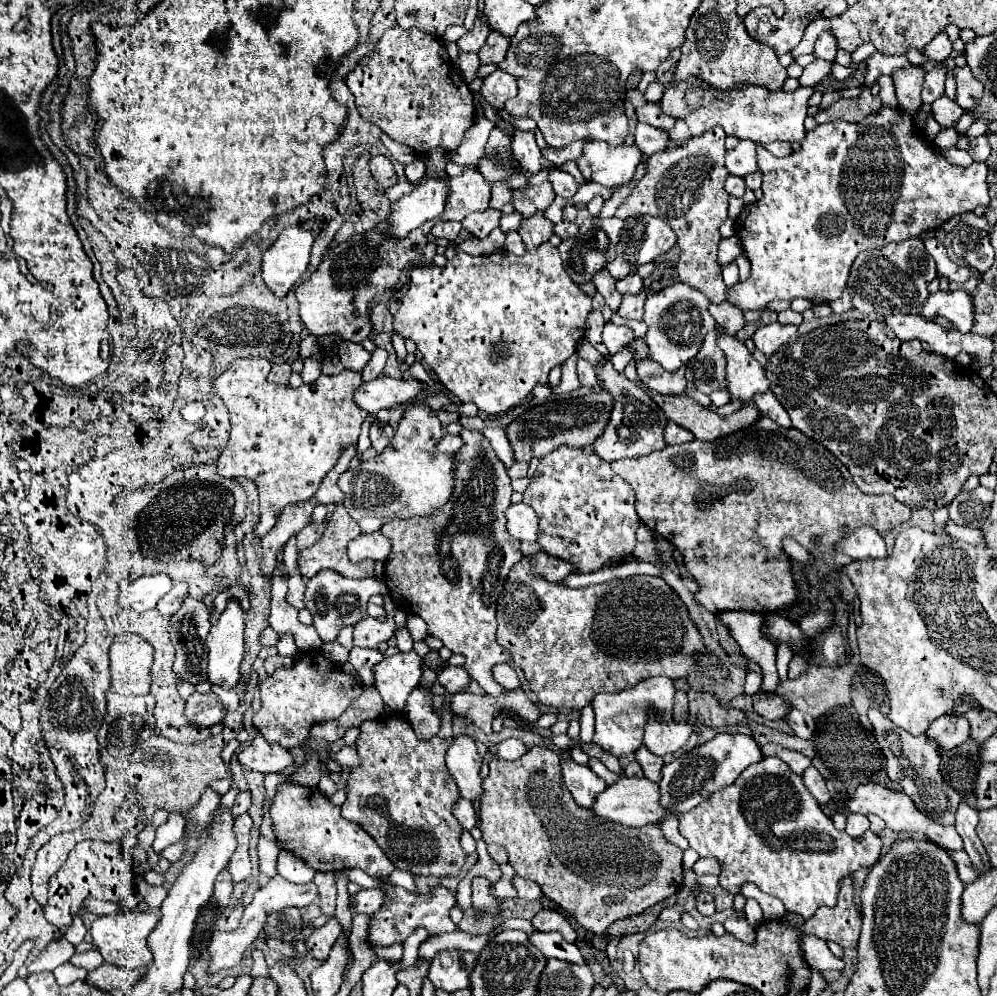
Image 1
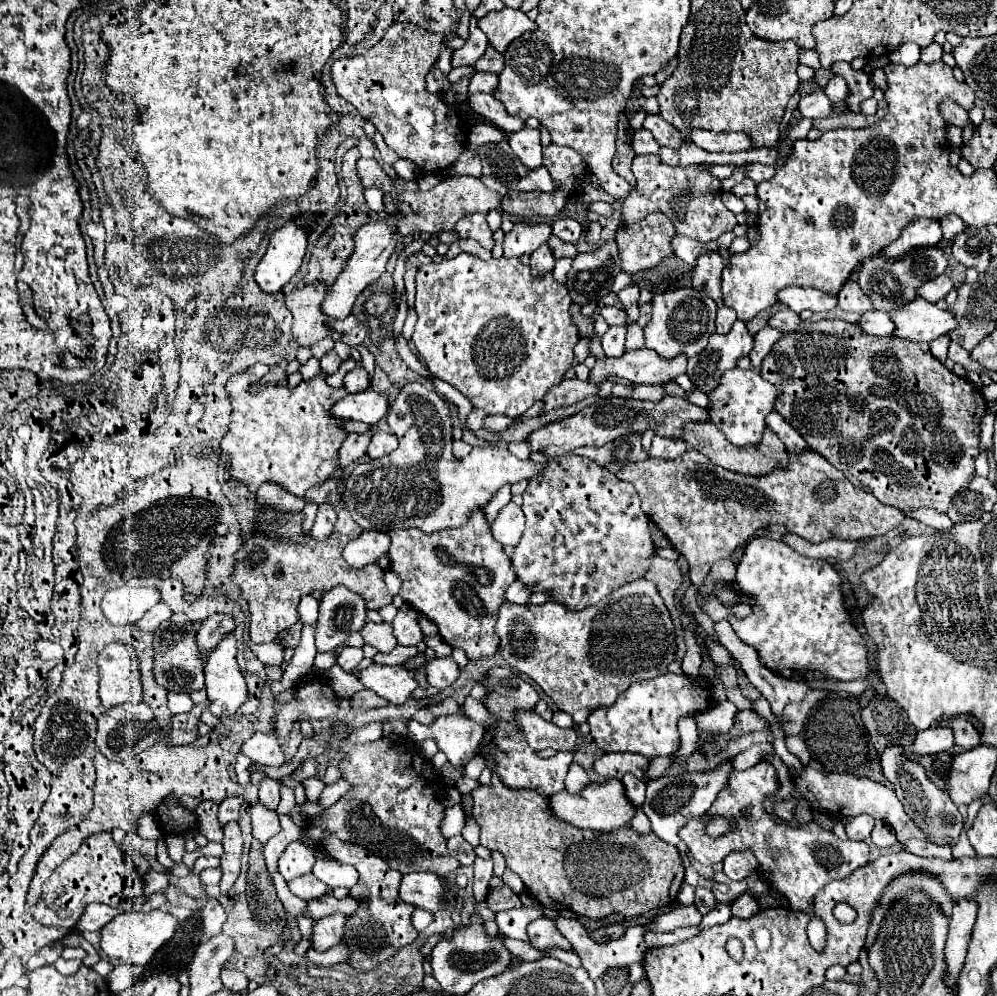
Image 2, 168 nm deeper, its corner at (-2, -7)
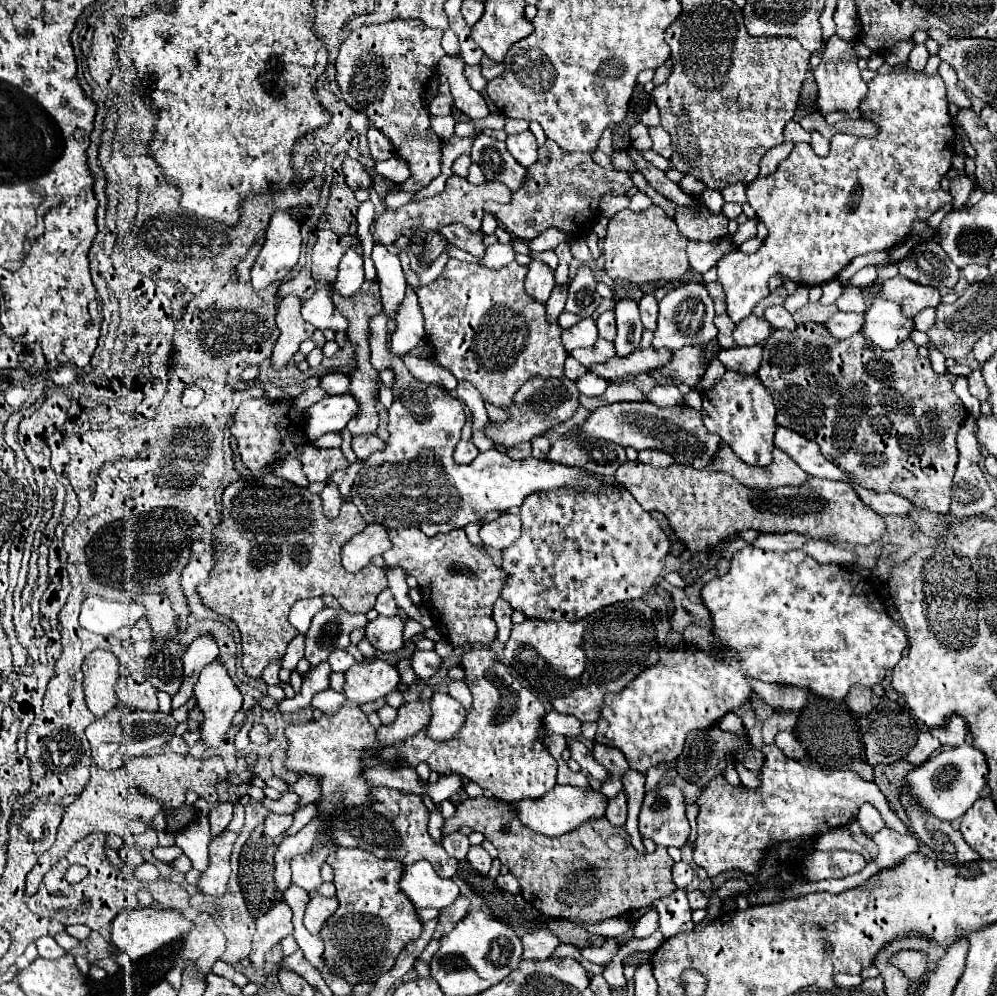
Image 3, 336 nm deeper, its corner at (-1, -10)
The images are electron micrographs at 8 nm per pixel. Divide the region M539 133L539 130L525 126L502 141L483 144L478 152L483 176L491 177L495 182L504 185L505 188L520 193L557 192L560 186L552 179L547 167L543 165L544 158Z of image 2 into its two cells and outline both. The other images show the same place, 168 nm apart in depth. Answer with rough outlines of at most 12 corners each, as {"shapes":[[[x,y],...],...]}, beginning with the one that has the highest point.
{"shapes":[[[523,127],[508,136],[523,166],[543,166],[539,130]],[[507,137],[483,144],[483,176],[511,191],[560,189],[544,165],[523,166]]]}

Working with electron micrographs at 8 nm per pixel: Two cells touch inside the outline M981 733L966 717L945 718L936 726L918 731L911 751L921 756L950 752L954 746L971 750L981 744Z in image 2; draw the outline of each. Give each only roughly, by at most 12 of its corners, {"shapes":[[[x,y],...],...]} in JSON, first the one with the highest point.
{"shapes":[[[966,717],[940,720],[951,727],[956,746],[971,750],[981,744],[981,730]],[[940,724],[918,731],[915,755],[950,752],[955,743],[951,727]]]}

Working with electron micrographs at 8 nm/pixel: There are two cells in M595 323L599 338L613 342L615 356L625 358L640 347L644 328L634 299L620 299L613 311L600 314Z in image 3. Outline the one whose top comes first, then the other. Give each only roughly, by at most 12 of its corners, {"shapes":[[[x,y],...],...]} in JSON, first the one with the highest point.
{"shapes":[[[620,299],[613,312],[615,356],[640,347],[644,328],[639,304]],[[613,311],[595,321],[599,338],[613,342],[616,317]]]}

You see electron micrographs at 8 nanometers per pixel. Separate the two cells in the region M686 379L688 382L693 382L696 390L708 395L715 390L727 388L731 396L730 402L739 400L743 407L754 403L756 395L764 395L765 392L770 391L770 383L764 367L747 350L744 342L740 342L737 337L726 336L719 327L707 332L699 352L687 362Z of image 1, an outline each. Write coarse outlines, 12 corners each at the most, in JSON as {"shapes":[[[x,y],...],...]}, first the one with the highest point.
{"shapes":[[[719,327],[726,388],[743,407],[770,391],[764,367]],[[717,330],[687,362],[686,379],[708,395],[726,388]]]}

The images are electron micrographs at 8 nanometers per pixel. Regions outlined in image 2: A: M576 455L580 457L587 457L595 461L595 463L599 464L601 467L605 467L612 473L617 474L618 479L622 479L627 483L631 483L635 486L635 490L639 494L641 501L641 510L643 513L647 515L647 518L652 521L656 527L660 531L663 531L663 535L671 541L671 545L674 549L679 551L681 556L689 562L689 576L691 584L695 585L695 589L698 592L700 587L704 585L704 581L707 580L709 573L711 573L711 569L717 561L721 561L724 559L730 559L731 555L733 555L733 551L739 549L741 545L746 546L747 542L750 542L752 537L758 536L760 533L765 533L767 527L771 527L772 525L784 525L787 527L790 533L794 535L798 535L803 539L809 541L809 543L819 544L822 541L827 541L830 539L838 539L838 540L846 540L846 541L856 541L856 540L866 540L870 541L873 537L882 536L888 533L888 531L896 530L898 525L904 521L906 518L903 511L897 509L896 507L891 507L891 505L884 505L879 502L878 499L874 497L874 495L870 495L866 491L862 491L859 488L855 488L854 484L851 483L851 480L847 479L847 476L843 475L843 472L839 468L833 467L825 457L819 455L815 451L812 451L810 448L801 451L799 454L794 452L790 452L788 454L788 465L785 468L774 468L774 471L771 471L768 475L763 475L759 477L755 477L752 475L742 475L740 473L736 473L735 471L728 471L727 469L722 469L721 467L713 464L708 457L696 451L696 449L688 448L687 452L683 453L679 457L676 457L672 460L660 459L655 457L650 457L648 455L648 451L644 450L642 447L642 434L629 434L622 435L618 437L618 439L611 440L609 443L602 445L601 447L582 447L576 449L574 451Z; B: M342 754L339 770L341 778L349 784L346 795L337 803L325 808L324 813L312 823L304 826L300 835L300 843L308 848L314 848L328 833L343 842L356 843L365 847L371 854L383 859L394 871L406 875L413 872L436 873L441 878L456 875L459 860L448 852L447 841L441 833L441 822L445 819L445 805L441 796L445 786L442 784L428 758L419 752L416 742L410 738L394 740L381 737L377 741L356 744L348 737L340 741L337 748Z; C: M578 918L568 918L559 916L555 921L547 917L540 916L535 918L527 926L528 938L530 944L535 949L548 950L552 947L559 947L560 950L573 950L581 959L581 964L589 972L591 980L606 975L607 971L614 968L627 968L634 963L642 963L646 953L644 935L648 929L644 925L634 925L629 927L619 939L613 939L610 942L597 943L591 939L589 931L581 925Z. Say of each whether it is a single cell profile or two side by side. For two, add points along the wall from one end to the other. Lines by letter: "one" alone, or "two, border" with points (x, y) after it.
A: two, border (650, 458), (627, 462), (617, 473)
B: one
C: two, border (554, 921), (556, 928), (572, 949)

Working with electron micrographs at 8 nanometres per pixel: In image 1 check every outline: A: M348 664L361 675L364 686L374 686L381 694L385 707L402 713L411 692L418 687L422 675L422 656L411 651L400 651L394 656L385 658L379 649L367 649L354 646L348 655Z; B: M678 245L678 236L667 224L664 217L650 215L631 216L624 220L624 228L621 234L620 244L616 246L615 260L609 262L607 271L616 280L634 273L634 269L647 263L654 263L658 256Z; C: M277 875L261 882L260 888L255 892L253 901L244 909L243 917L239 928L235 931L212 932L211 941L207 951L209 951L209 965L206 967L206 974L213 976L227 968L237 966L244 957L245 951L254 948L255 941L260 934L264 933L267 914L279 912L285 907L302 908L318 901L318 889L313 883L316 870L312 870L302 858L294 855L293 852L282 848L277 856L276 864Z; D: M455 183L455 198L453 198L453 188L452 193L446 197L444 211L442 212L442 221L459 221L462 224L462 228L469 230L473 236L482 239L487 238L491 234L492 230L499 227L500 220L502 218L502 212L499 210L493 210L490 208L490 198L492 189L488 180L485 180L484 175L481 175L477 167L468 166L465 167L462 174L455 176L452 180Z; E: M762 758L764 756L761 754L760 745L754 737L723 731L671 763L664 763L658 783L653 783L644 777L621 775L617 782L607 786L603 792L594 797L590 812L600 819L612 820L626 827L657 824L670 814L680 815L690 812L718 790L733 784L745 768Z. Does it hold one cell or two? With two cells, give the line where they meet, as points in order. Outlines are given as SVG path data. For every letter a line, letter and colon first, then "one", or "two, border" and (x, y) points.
A: two, border (384, 657), (372, 667), (374, 685)
B: one
C: two, border (277, 875), (282, 875), (296, 883), (312, 881)
D: two, border (489, 207), (481, 211), (471, 211), (460, 221)
E: two, border (658, 783), (659, 796), (657, 801), (670, 813)

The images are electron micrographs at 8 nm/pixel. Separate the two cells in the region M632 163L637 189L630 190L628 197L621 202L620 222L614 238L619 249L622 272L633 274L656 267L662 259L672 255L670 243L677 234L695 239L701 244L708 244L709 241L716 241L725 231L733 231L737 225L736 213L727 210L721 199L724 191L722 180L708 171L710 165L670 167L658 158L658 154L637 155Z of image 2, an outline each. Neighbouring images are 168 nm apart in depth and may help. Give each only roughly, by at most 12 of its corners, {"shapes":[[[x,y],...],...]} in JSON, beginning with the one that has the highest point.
{"shapes":[[[632,163],[620,222],[661,212],[701,244],[733,231],[710,165]],[[651,212],[619,222],[622,272],[656,267],[672,255],[673,222]]]}

